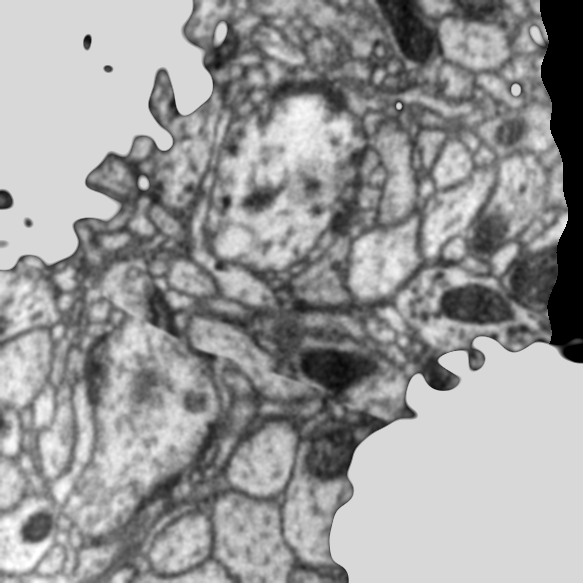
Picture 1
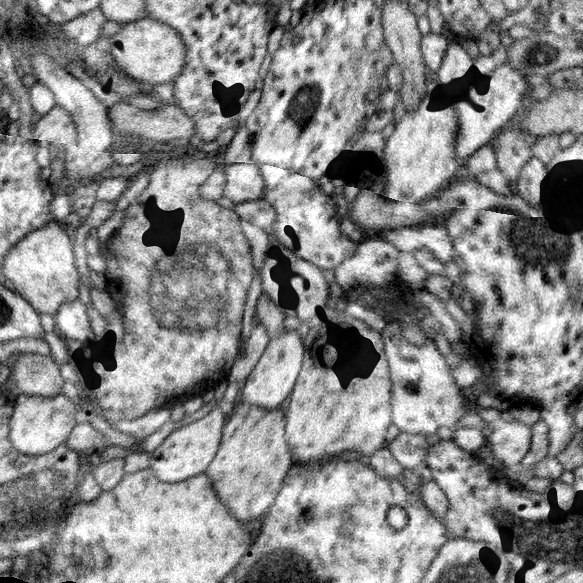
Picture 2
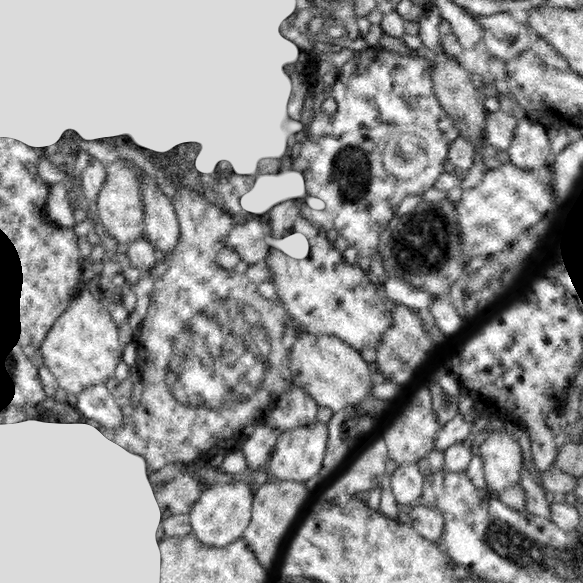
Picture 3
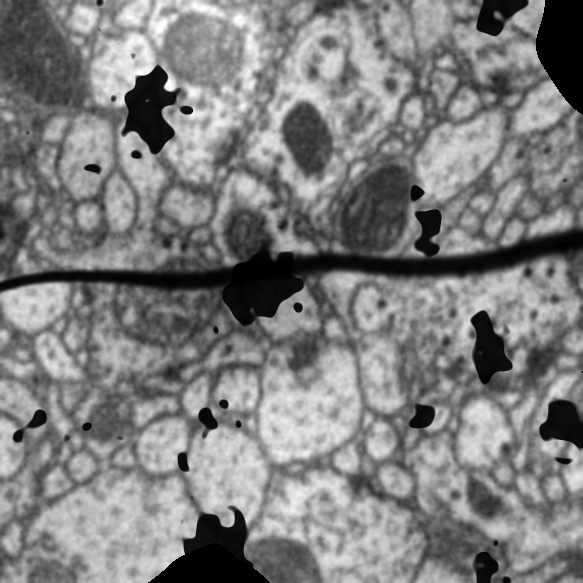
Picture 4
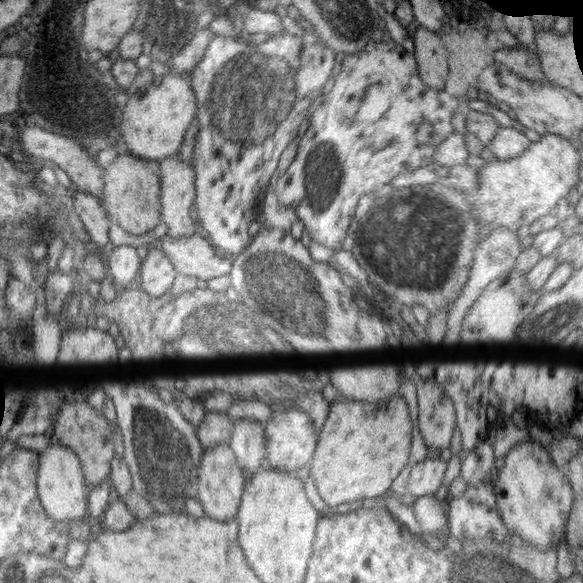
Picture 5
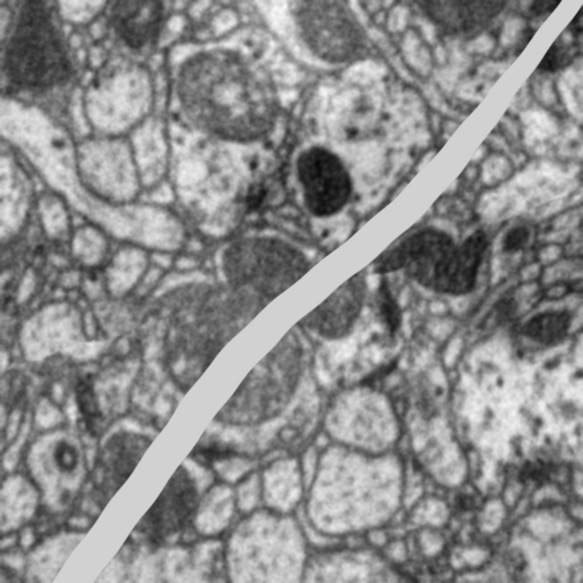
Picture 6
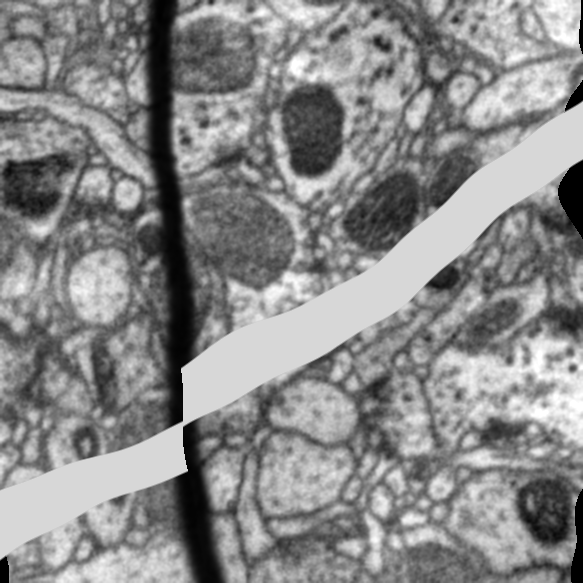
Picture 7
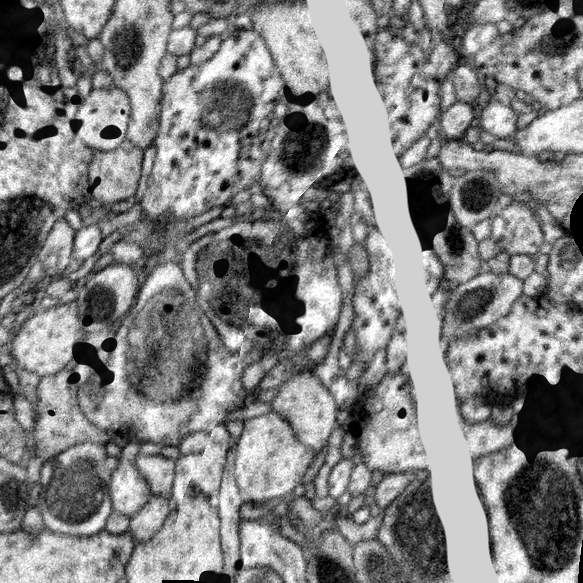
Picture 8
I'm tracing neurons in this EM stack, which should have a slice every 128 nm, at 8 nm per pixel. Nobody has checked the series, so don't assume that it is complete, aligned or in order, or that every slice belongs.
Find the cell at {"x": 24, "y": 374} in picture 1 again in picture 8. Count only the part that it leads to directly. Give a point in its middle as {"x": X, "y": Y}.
{"x": 48, "y": 339}

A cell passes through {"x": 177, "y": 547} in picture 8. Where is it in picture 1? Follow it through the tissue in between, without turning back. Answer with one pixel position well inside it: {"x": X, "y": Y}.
{"x": 250, "y": 543}

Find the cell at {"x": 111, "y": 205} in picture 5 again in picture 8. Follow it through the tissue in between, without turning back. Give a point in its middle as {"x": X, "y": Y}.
{"x": 117, "y": 176}

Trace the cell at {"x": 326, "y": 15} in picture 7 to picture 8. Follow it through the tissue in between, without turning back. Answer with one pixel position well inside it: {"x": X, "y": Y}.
{"x": 303, "y": 41}

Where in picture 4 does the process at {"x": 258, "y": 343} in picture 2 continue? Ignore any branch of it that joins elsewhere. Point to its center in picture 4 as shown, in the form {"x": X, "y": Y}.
{"x": 195, "y": 398}

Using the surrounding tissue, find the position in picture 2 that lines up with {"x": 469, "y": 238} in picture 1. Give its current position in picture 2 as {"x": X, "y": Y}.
{"x": 490, "y": 148}

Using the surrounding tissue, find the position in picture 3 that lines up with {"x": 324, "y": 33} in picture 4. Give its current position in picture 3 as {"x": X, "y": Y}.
{"x": 372, "y": 73}

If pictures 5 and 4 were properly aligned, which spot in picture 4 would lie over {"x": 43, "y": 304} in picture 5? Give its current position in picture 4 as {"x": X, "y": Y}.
{"x": 0, "y": 258}

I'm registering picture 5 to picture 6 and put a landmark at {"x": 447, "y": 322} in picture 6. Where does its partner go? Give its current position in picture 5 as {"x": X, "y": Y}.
{"x": 439, "y": 330}

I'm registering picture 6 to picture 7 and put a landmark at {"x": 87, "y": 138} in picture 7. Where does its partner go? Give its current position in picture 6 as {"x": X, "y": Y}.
{"x": 43, "y": 167}

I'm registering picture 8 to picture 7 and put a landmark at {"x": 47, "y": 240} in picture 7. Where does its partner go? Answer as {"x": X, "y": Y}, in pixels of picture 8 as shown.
{"x": 0, "y": 297}

